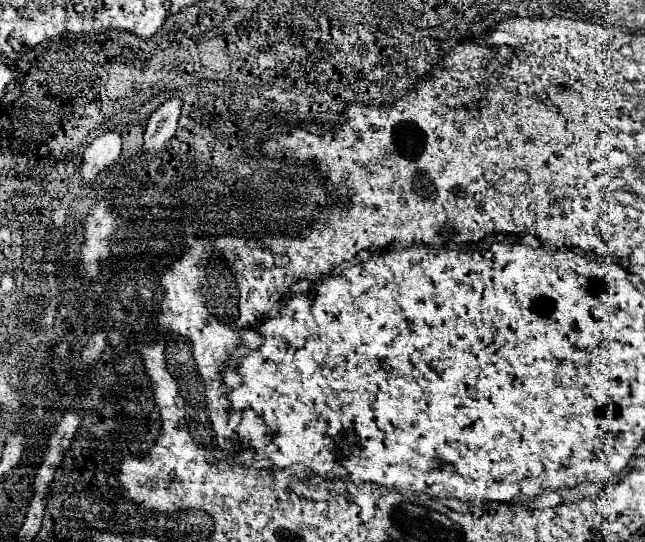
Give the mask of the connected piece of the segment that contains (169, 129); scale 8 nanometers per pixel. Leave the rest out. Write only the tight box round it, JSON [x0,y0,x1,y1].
[143,99,183,155]

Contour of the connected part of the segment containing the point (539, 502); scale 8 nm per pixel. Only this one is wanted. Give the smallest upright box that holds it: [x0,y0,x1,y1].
[532,490,561,509]

